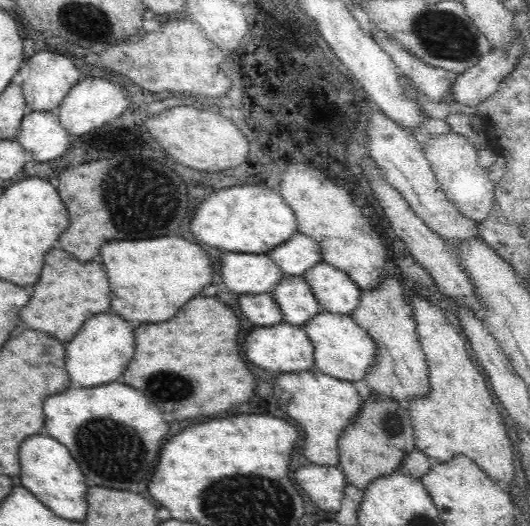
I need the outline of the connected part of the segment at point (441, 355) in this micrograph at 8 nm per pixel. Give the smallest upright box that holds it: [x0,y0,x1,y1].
[404,293,514,482]

